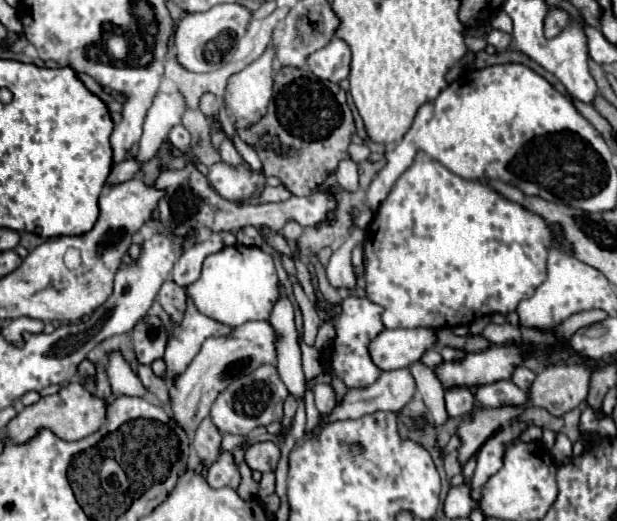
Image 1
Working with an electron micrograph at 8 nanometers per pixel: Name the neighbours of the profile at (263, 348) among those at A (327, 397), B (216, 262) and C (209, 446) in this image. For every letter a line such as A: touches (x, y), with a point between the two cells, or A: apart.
A: apart
B: touches (248, 320)
C: touches (198, 425)

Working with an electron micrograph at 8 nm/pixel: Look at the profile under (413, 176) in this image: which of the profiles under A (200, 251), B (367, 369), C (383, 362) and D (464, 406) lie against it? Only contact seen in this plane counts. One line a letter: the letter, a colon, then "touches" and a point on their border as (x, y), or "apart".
A: apart
B: touches (380, 307)
C: touches (411, 328)
D: apart

